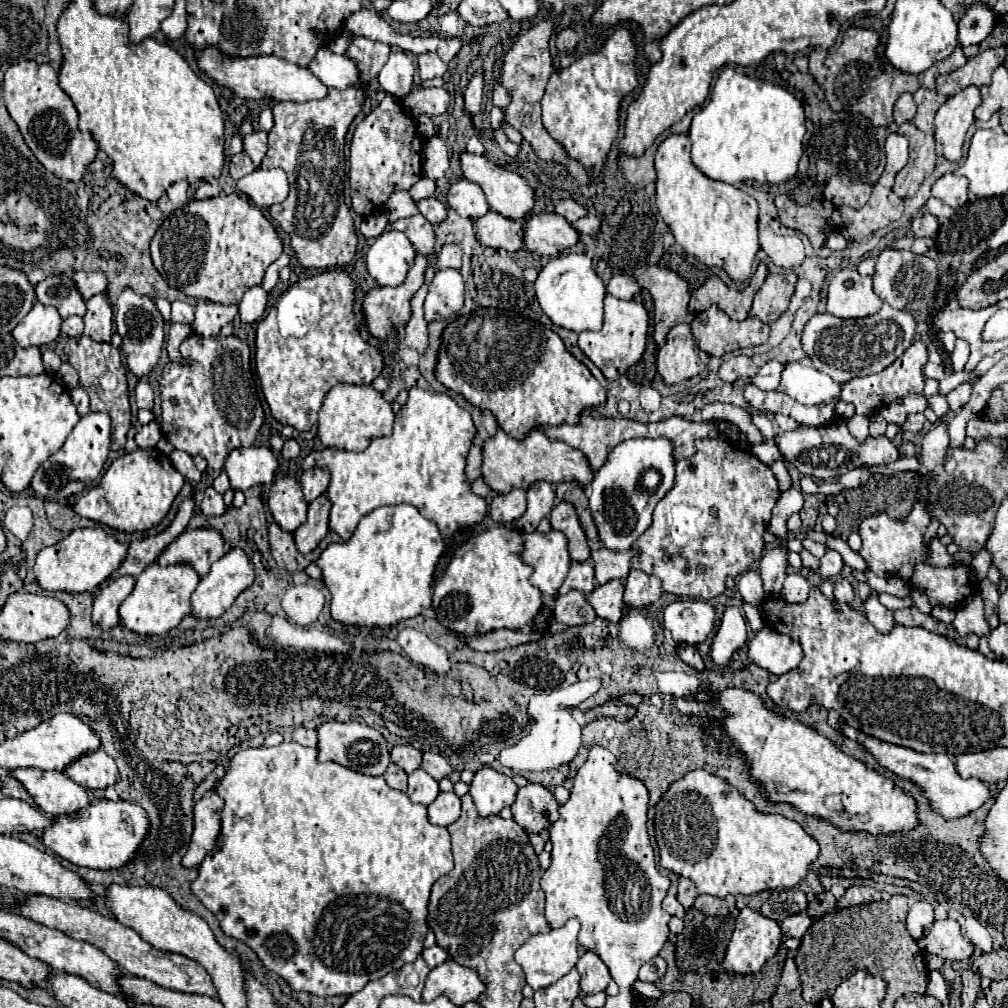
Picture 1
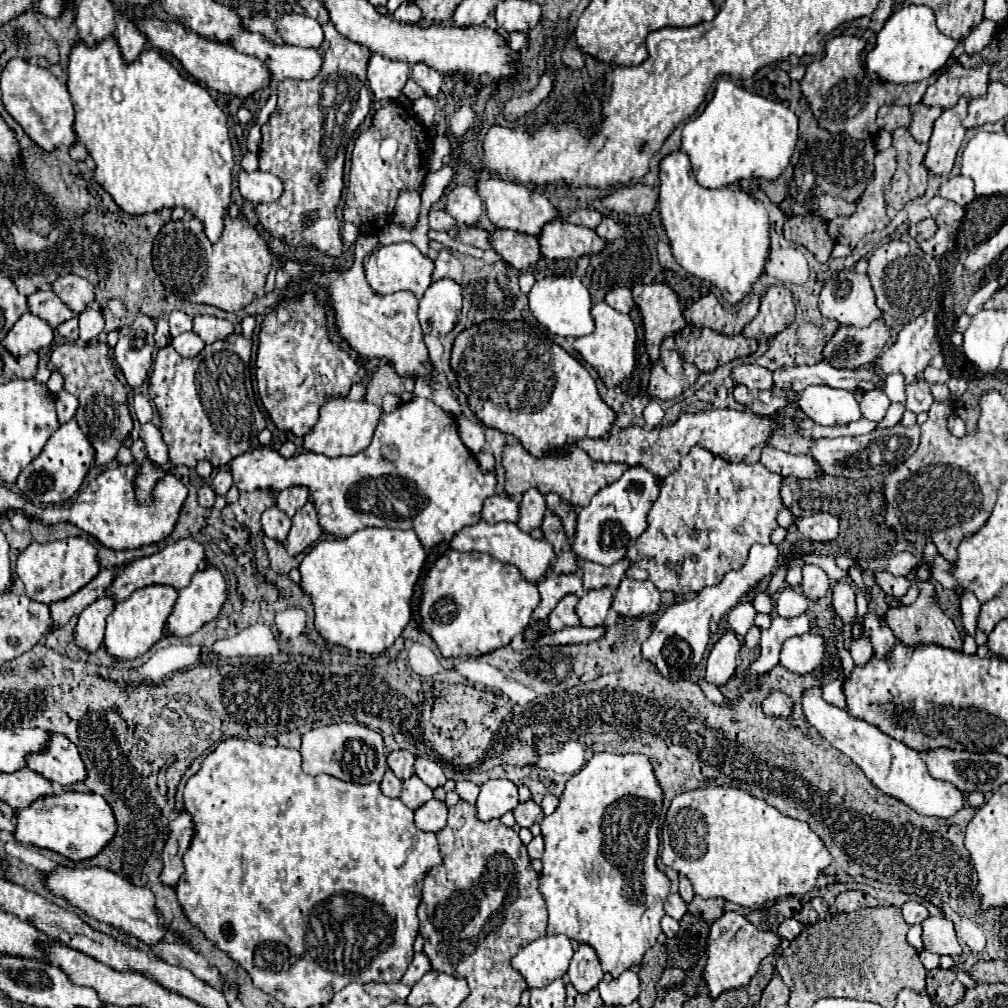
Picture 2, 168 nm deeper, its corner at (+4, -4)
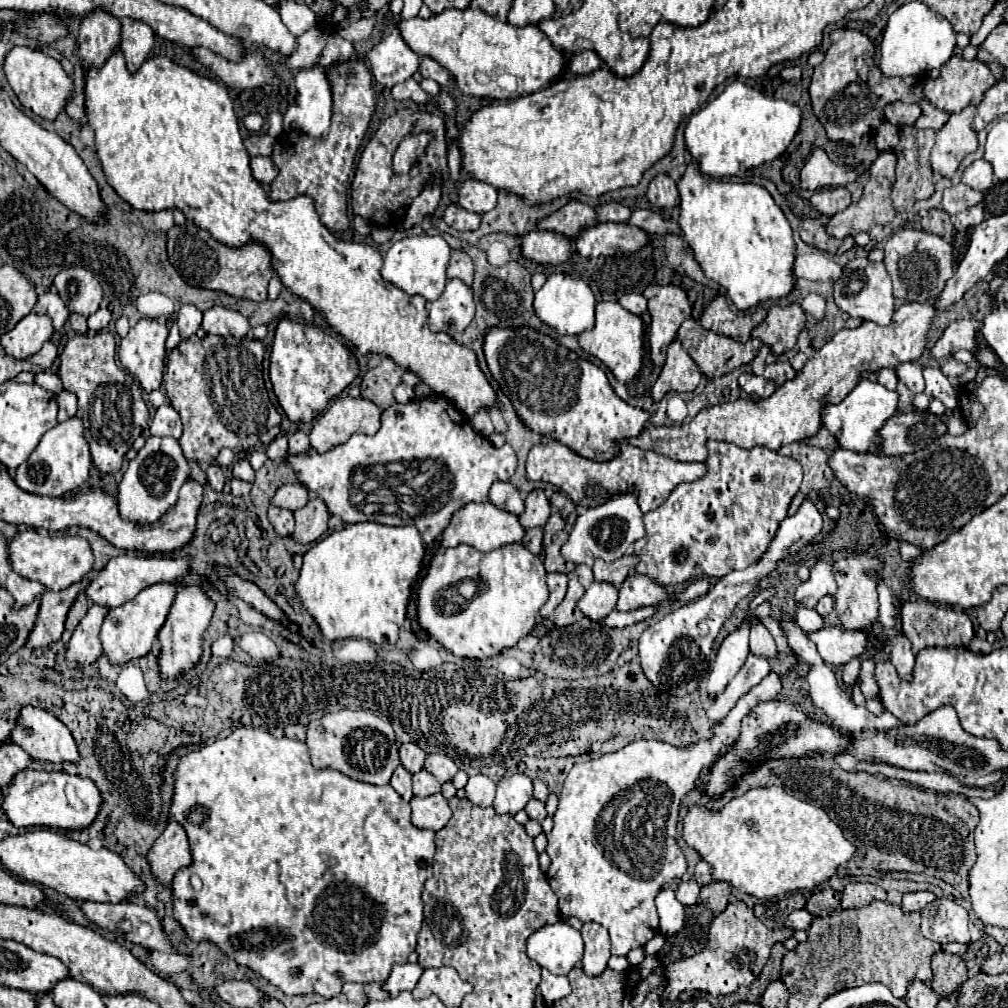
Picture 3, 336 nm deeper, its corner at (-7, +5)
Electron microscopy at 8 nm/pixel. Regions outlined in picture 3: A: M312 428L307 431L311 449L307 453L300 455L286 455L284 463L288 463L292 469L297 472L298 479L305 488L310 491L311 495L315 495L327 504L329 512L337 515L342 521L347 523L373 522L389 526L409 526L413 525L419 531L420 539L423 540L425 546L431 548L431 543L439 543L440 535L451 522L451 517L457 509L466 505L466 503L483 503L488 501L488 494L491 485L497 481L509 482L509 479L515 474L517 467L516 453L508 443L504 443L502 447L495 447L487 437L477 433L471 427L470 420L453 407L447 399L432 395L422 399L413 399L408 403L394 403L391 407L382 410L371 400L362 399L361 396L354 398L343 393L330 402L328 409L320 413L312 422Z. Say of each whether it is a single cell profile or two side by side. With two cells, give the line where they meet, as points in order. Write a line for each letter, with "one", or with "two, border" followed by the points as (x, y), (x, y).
A: two, border (382, 412), (378, 429), (373, 434), (356, 432), (322, 453), (311, 449)

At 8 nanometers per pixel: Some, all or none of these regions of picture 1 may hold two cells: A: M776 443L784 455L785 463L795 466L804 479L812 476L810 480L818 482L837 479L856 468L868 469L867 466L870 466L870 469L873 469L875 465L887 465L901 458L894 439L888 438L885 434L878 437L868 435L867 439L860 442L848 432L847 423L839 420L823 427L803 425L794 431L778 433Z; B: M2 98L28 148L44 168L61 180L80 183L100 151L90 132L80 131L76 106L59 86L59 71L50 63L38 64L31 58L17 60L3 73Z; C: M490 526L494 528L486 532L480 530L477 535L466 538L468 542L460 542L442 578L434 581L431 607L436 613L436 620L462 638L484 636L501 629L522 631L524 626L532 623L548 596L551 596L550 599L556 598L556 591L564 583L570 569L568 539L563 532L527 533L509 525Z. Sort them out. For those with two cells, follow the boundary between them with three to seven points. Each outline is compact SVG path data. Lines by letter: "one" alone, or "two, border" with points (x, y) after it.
A: one
B: one
C: two, border (519, 532), (522, 546), (519, 557), (532, 569), (528, 579), (539, 590), (544, 599)

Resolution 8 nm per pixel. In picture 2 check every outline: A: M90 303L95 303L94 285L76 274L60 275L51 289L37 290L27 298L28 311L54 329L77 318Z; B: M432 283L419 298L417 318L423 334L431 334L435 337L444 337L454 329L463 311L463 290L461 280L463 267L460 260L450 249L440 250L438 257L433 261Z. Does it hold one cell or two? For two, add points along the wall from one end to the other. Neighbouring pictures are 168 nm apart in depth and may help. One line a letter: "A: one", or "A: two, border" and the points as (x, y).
A: two, border (50, 289), (64, 302), (77, 314)
B: two, border (433, 281), (447, 277), (460, 283)

